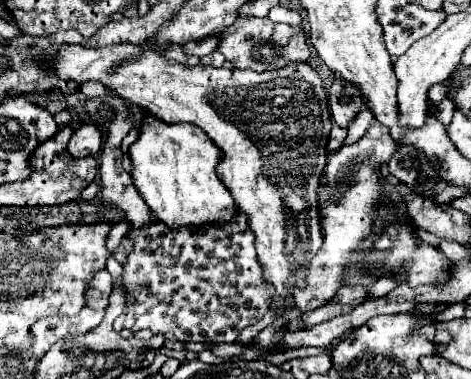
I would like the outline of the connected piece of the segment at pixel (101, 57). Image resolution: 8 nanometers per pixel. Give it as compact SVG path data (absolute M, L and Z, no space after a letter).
M61 44L53 58L47 60L47 68L53 76L65 82L71 80L79 86L87 80L101 82L131 106L143 108L161 122L189 122L205 130L223 152L223 160L217 170L219 178L231 192L237 210L247 214L249 230L255 234L257 260L263 268L263 280L275 286L275 296L285 298L293 296L293 288L307 286L307 266L323 244L317 186L319 176L327 166L327 140L333 124L323 82L309 64L289 64L279 70L257 74L251 70L227 70L203 64L183 66L149 48L143 48L141 44L113 44L95 50Z

